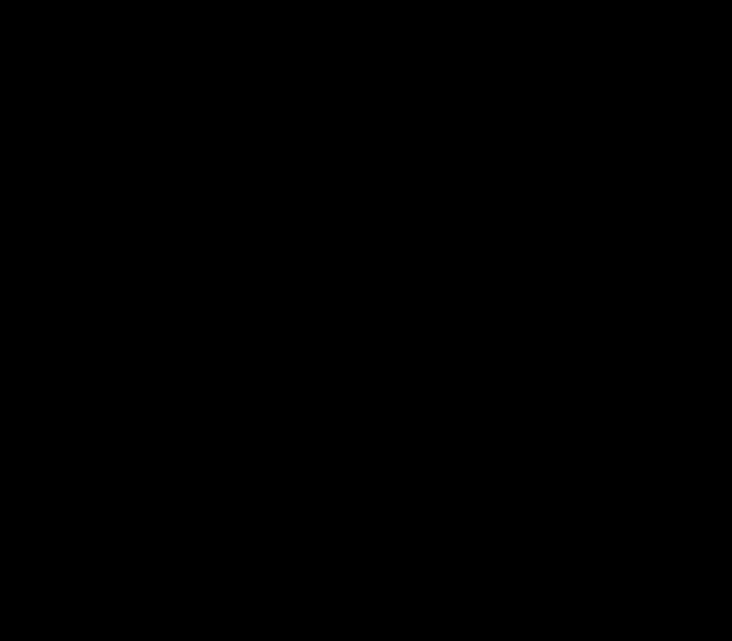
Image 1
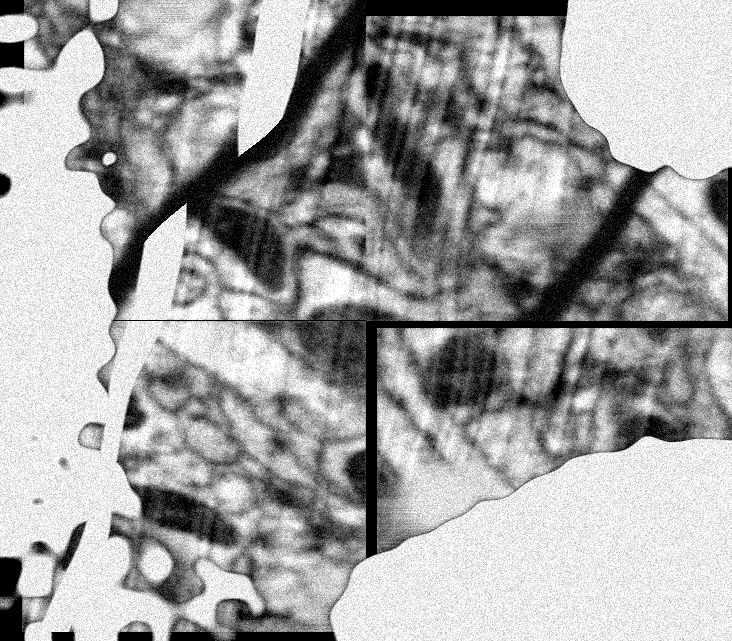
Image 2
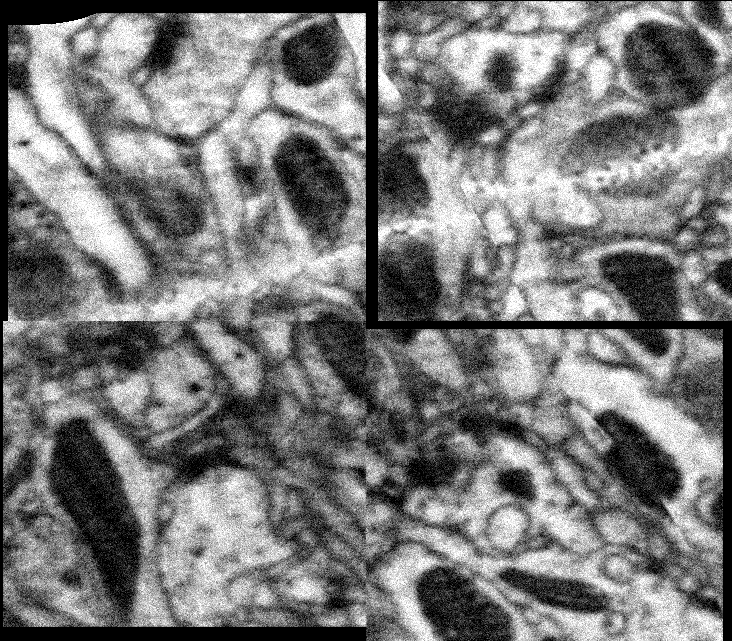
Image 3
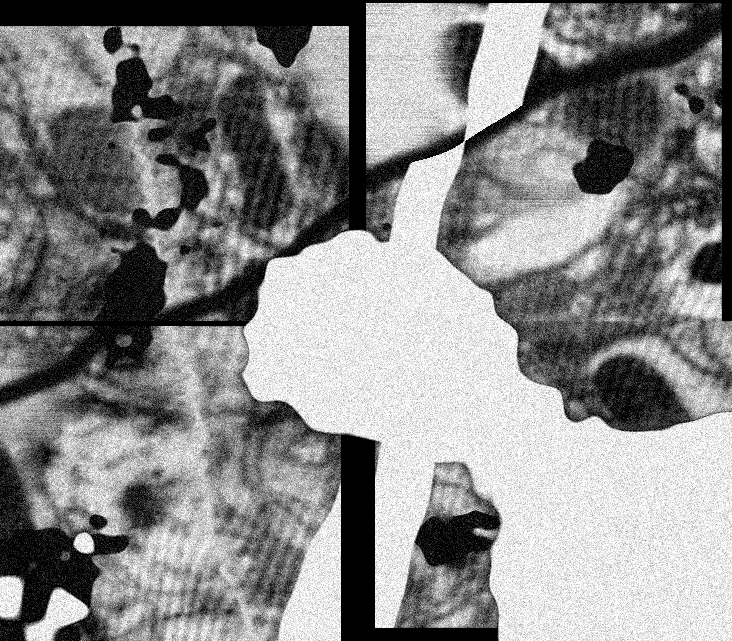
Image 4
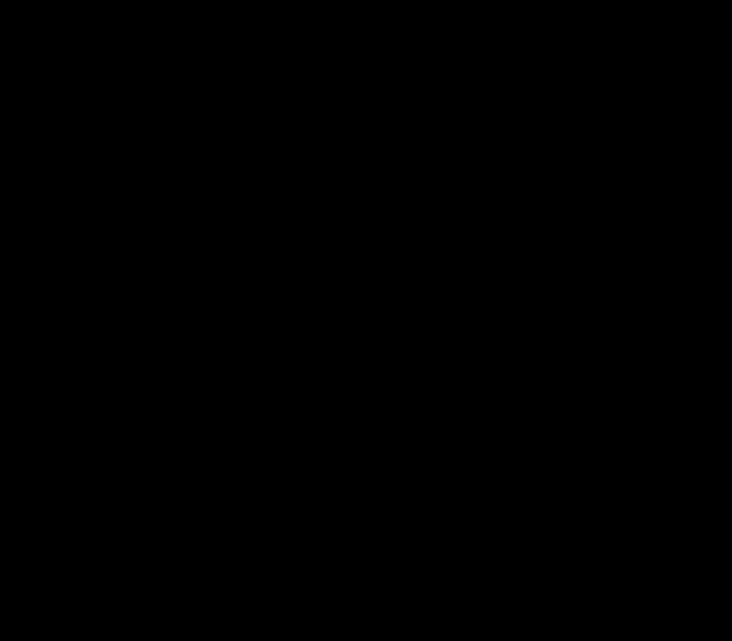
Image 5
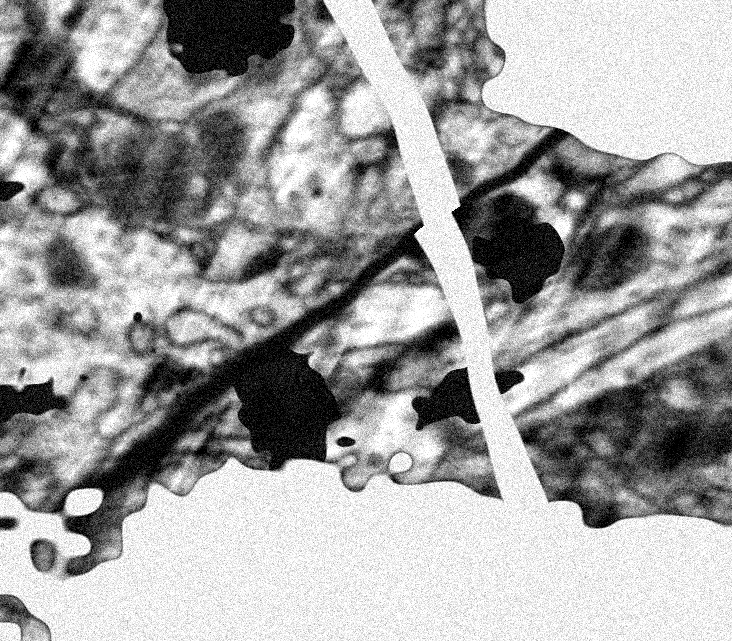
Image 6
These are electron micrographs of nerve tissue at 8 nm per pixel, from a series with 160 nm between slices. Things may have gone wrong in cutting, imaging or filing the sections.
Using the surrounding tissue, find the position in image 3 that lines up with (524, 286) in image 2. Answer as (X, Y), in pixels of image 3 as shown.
(206, 615)

